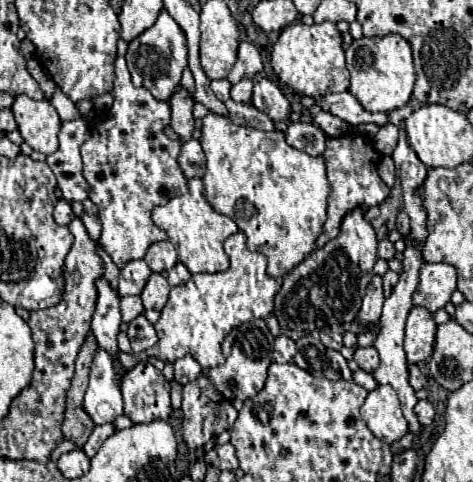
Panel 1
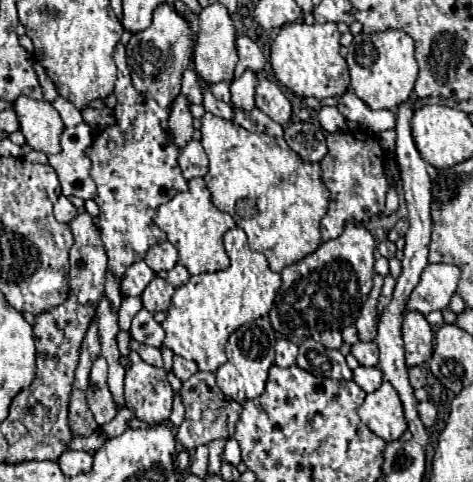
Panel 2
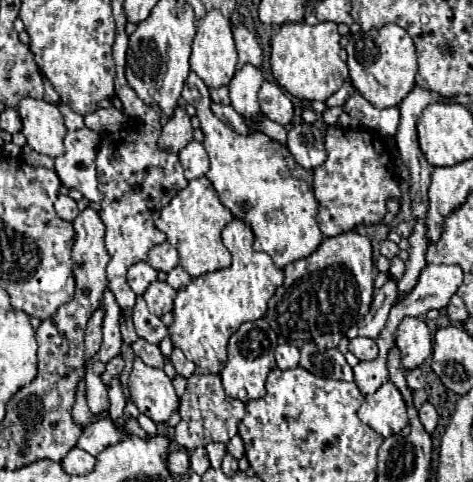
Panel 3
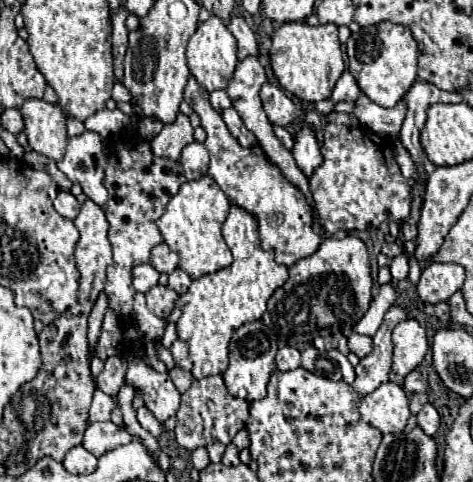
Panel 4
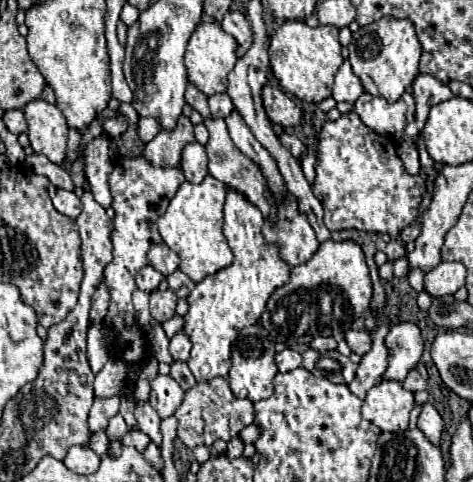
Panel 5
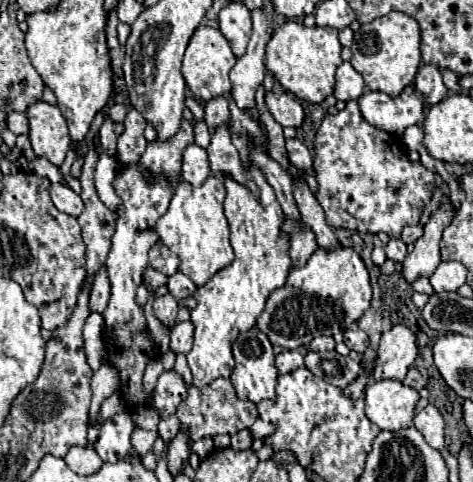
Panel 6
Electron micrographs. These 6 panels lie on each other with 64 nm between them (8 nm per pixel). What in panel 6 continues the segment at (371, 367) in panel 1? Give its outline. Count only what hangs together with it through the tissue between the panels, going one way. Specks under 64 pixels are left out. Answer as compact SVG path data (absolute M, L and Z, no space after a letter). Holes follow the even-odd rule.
M344 330L344 344L350 350L356 350L362 354L368 348L368 336L362 330Z

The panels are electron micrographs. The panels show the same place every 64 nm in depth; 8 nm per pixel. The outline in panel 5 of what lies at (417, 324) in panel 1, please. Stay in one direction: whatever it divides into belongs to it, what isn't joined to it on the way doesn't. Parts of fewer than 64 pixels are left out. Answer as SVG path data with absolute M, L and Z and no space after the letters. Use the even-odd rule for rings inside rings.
M412 322L394 324L384 338L384 344L388 348L388 368L384 372L384 378L402 382L422 356L420 330Z

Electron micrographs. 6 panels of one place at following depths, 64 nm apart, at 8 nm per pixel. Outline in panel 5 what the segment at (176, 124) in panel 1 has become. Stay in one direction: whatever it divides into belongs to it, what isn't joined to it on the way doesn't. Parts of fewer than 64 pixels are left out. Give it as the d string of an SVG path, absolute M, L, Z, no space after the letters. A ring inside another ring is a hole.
M180 116L178 126L170 132L160 132L152 142L144 148L144 158L162 168L178 168L180 166L180 154L186 144L194 142L194 130L186 116Z

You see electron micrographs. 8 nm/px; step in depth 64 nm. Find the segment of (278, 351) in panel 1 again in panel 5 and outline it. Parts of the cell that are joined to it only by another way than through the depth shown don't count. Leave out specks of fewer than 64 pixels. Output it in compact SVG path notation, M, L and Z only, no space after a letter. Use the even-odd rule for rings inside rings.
M284 348L282 352L276 354L276 364L278 364L280 372L290 372L290 370L302 366L302 356L292 348Z

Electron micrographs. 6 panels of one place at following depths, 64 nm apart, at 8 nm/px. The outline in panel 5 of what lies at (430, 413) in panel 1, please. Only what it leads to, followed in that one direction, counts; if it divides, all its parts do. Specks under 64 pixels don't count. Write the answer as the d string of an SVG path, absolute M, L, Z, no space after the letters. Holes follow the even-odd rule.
M424 404L420 416L418 416L418 428L424 432L424 436L434 444L440 446L440 436L444 430L444 422L442 416L438 414L438 410L432 404Z

